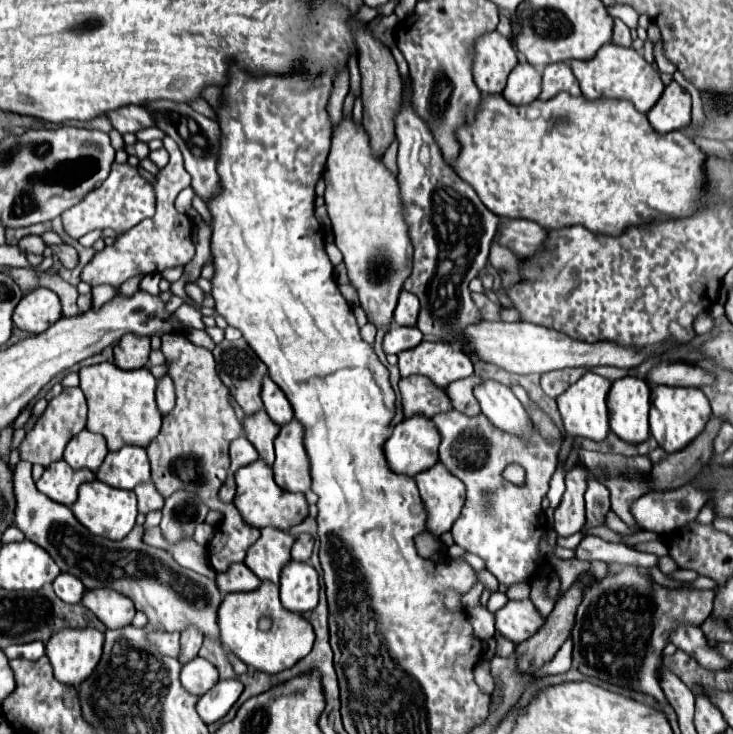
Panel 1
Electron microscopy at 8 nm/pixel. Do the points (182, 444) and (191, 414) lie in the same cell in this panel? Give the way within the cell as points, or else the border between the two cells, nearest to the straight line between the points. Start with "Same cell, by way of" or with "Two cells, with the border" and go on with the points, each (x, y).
Same cell, by way of (192, 434)

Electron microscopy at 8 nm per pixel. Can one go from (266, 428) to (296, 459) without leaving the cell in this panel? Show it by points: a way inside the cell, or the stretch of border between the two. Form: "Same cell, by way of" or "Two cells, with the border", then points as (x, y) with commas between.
Two cells, with the border (272, 466), (276, 458), (276, 454), (274, 451), (274, 441), (277, 439), (280, 427)

